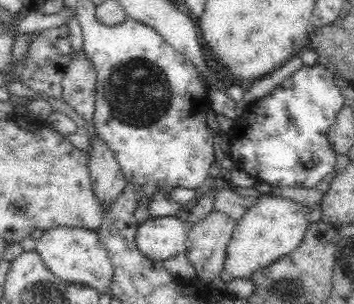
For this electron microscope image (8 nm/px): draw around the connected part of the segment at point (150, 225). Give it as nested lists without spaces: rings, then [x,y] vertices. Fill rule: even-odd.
[[[176,216],[150,217],[136,228],[138,249],[151,260],[164,261],[186,252],[187,225]]]

